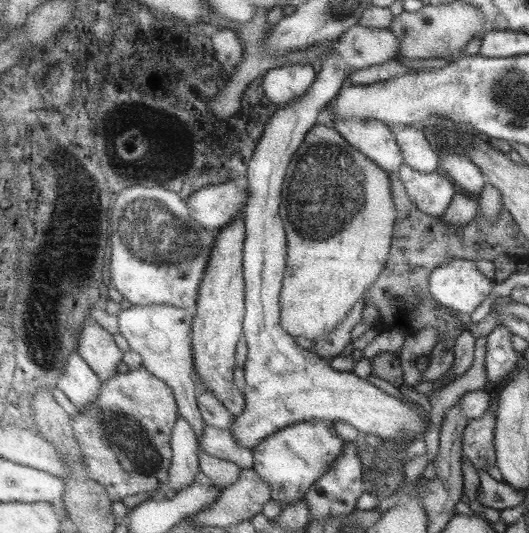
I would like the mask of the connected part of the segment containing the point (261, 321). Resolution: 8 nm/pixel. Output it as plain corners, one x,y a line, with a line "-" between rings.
355,23
349,30
331,42
330,53
321,59
319,72
309,89
298,99
276,107
271,117
267,120
263,133
256,136
257,142
251,159
247,162
247,189
248,200
244,207
244,240
242,245
242,274
244,281
244,316
242,333
246,339
246,358
242,368
244,384
240,391
243,394
243,411
234,417
228,427
233,438
241,448
253,450
263,439
275,433
282,427
312,419
326,419
329,422
345,421
357,432
375,435
385,439
395,439
399,436
407,438
422,437
427,430
427,422
419,409
411,407
403,400
388,395
381,389
373,386
365,378
359,378
353,372
343,372
333,369
323,357
315,352
307,352
292,335
281,329
279,323
280,307
279,293
286,266
286,237
279,217
279,202
281,199
281,186
285,175
285,168
290,163
291,156
303,141
305,134
318,123
326,126
332,121
328,111
329,103
340,91
343,83
347,82
347,74
356,69
363,69
391,58
399,58
398,44
395,35
387,28
367,28

